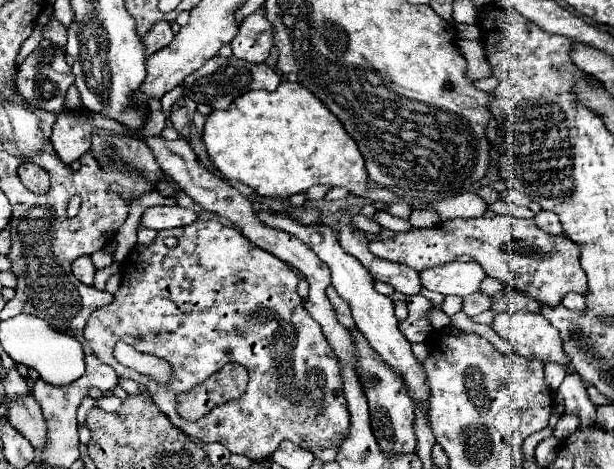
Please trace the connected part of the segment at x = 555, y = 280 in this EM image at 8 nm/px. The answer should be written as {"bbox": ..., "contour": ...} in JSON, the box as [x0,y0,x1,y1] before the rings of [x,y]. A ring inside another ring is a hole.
{"bbox":[369,215,587,307],"contour":[[[511,215],[455,219],[431,229],[397,233],[389,241],[371,241],[369,251],[381,259],[413,267],[415,271],[439,267],[455,261],[459,255],[469,255],[489,277],[519,289],[523,295],[541,305],[545,303],[547,307],[561,305],[561,299],[571,291],[581,295],[587,293],[587,277],[579,265],[577,243],[573,243],[567,235],[551,235],[539,229],[533,219],[517,219]]]}

